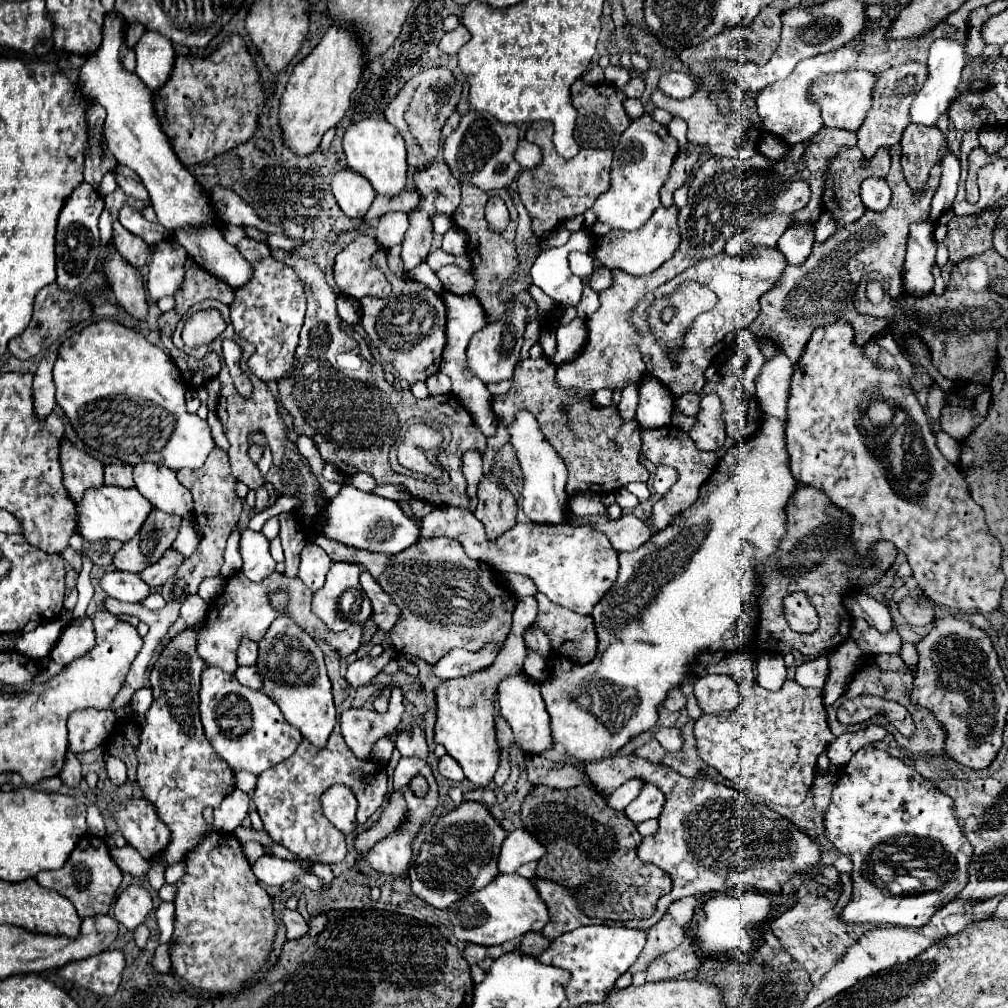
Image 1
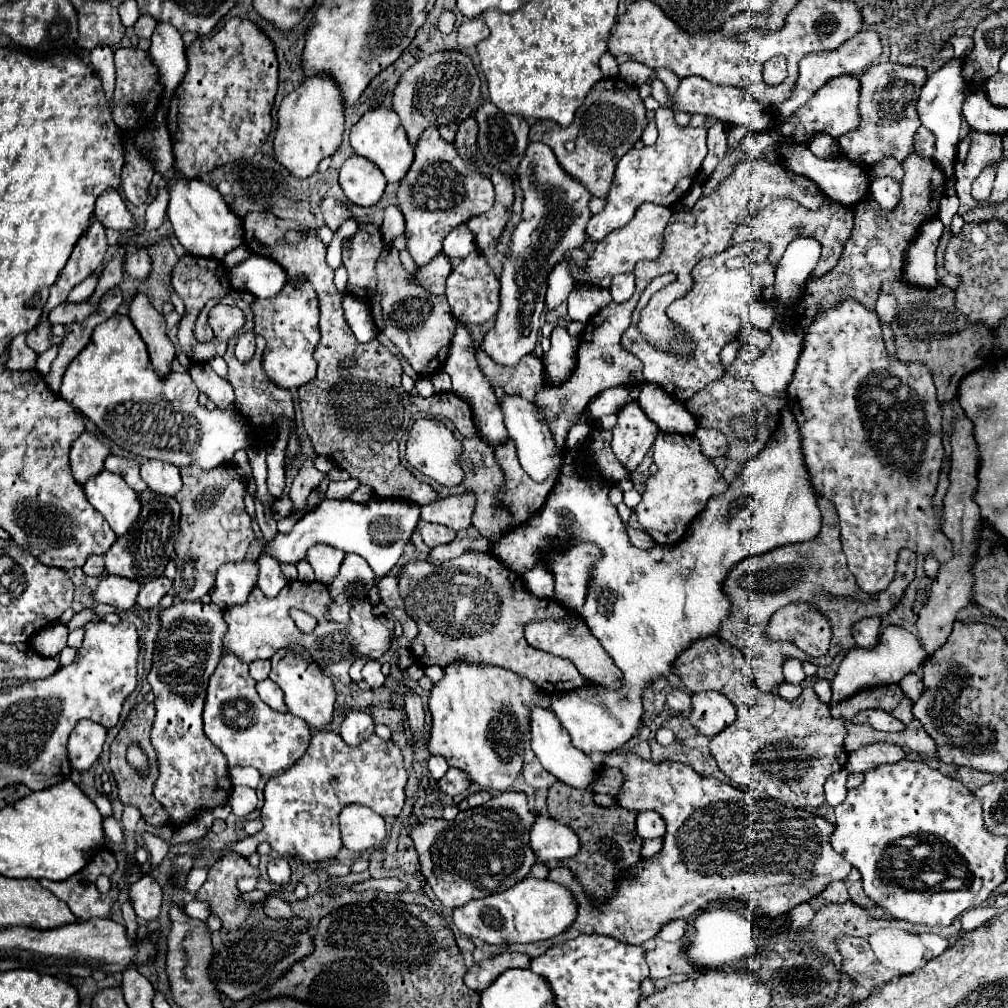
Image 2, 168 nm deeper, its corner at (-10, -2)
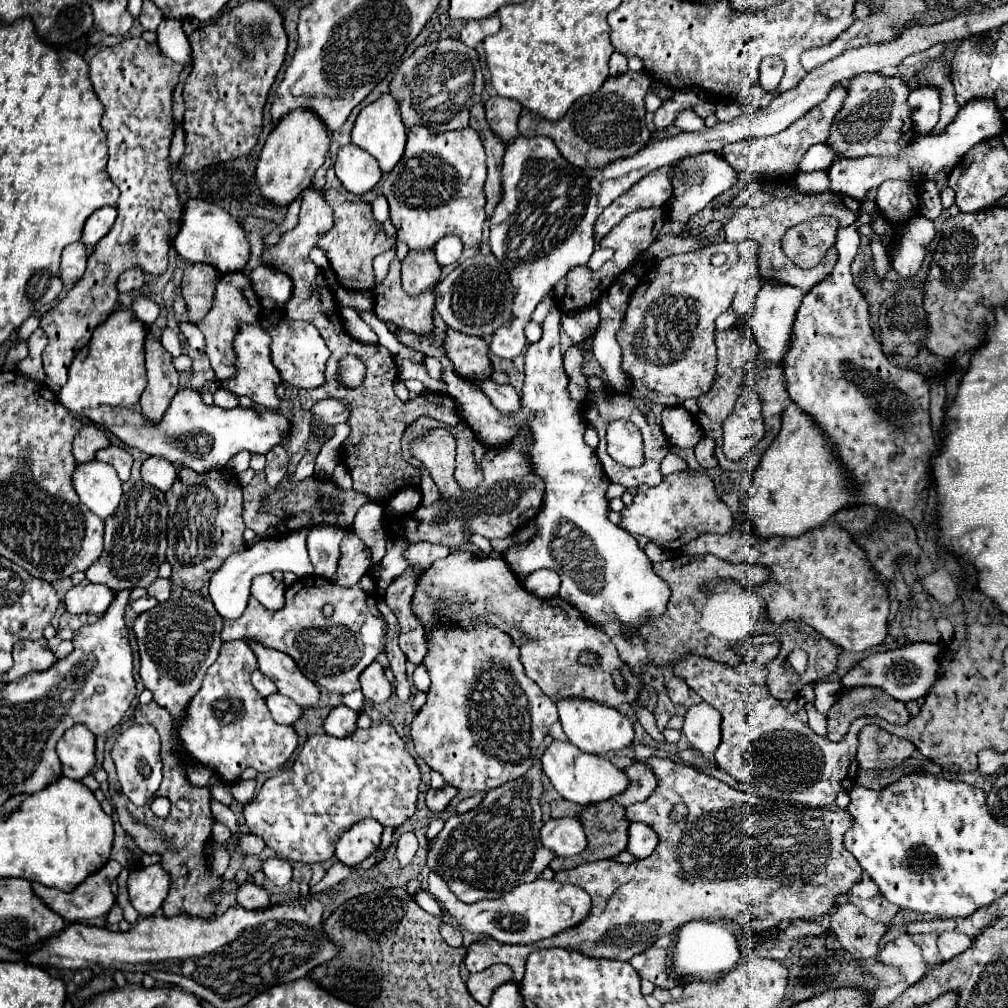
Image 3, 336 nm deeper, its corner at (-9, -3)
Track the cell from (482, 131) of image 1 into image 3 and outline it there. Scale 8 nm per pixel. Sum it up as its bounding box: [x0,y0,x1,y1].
[485,96,521,144]

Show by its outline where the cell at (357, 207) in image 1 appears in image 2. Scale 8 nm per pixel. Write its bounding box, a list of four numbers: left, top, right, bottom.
[340,155,386,207]

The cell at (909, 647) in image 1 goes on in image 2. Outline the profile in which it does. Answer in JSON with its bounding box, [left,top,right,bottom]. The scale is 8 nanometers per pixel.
[900,673,922,701]

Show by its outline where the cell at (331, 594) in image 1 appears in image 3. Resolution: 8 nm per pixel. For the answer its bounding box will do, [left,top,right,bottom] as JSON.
[333,530,371,586]

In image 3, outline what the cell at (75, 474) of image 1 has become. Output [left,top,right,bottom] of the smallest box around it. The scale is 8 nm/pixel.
[73,426,109,462]

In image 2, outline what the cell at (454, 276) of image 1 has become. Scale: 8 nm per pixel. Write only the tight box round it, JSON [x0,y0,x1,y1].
[416,255,452,295]

